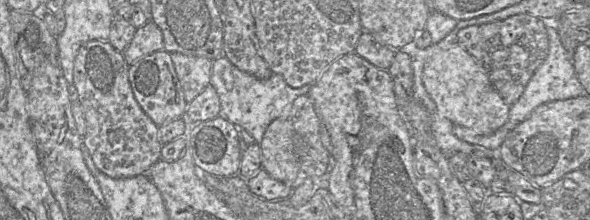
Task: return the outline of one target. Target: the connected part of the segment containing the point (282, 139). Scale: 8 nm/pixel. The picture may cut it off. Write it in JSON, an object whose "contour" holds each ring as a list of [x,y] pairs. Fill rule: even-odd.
{"contour":[[[277,119],[268,125],[259,143],[262,170],[284,183],[295,181],[301,172],[294,152],[293,132],[290,120]]]}

